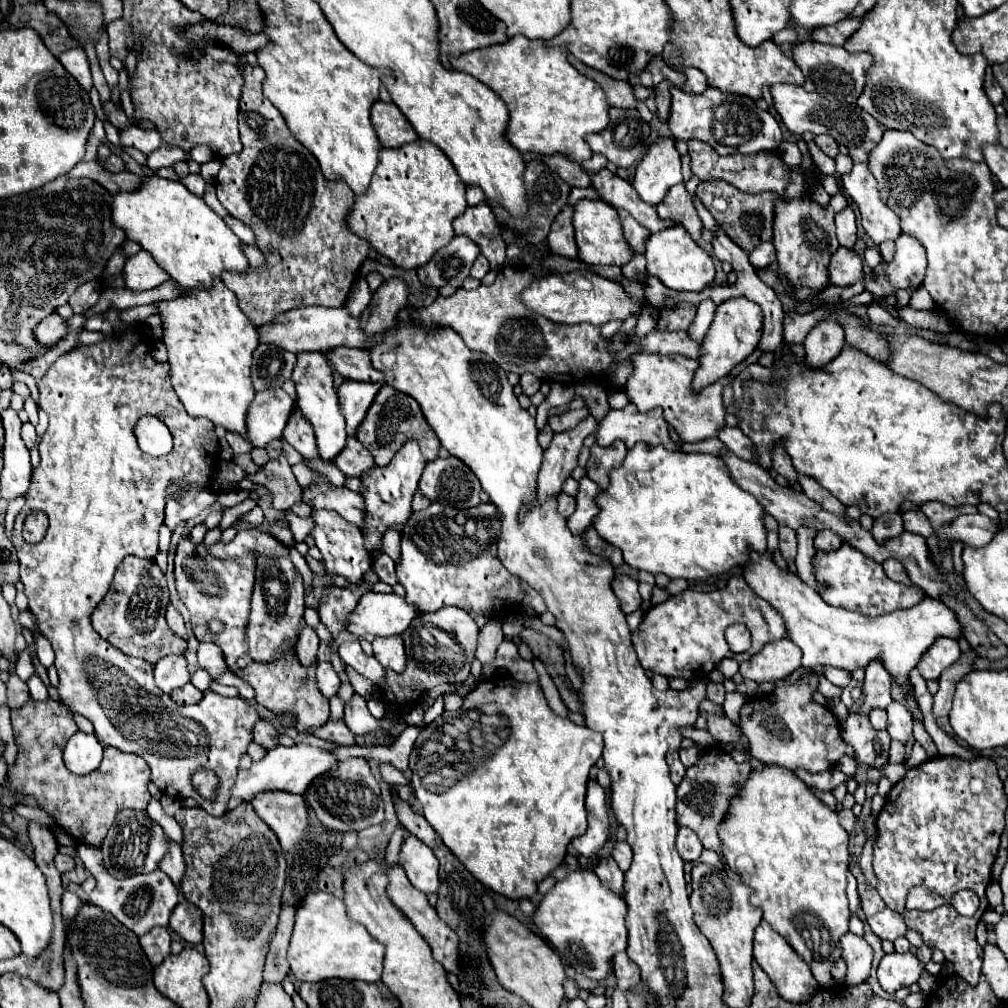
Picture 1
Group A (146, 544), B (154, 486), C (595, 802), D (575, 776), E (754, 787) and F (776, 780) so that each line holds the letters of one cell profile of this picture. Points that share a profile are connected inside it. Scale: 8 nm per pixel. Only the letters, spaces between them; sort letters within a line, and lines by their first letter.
A B
C
D
E F

